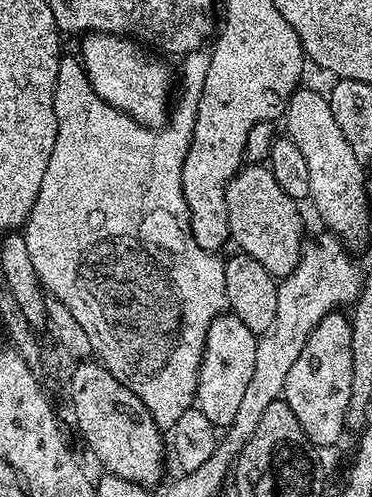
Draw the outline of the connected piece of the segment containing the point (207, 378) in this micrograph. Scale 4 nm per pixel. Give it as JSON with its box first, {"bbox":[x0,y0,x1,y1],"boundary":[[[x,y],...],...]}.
{"bbox":[195,314,257,430],"boundary":[[[224,314],[217,317],[209,326],[209,334],[205,338],[205,350],[203,351],[203,361],[199,363],[199,381],[195,391],[195,404],[213,422],[217,430],[225,430],[237,418],[237,409],[241,407],[241,401],[245,394],[245,389],[249,387],[249,382],[253,378],[253,365],[257,359],[257,338],[241,318]]]}

